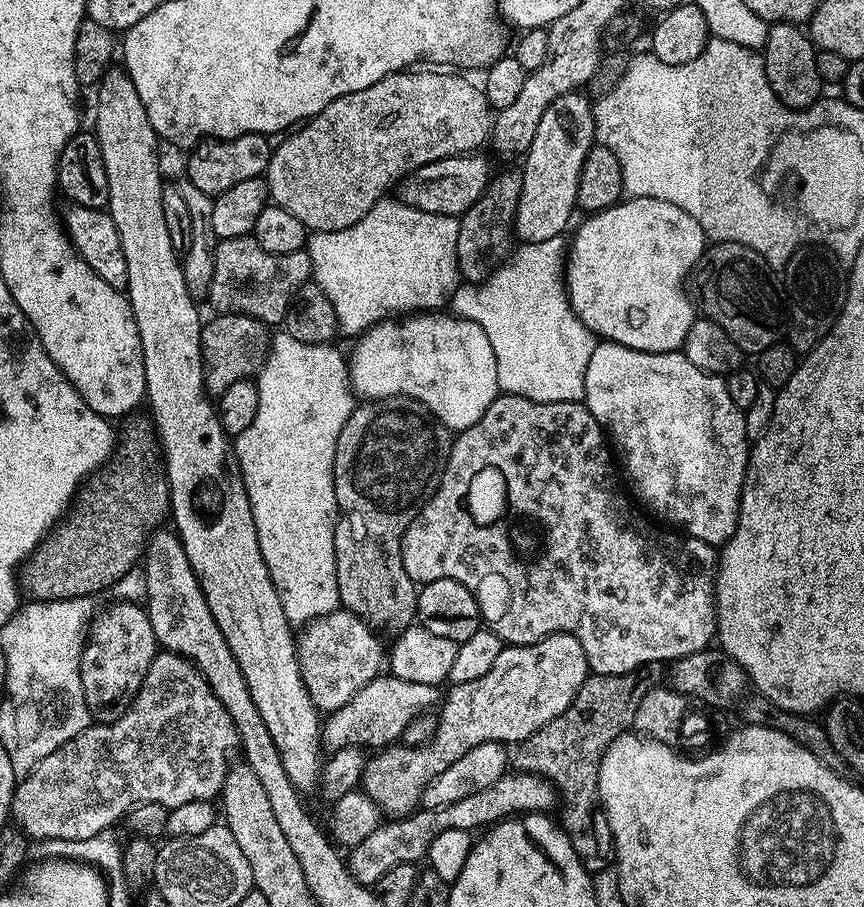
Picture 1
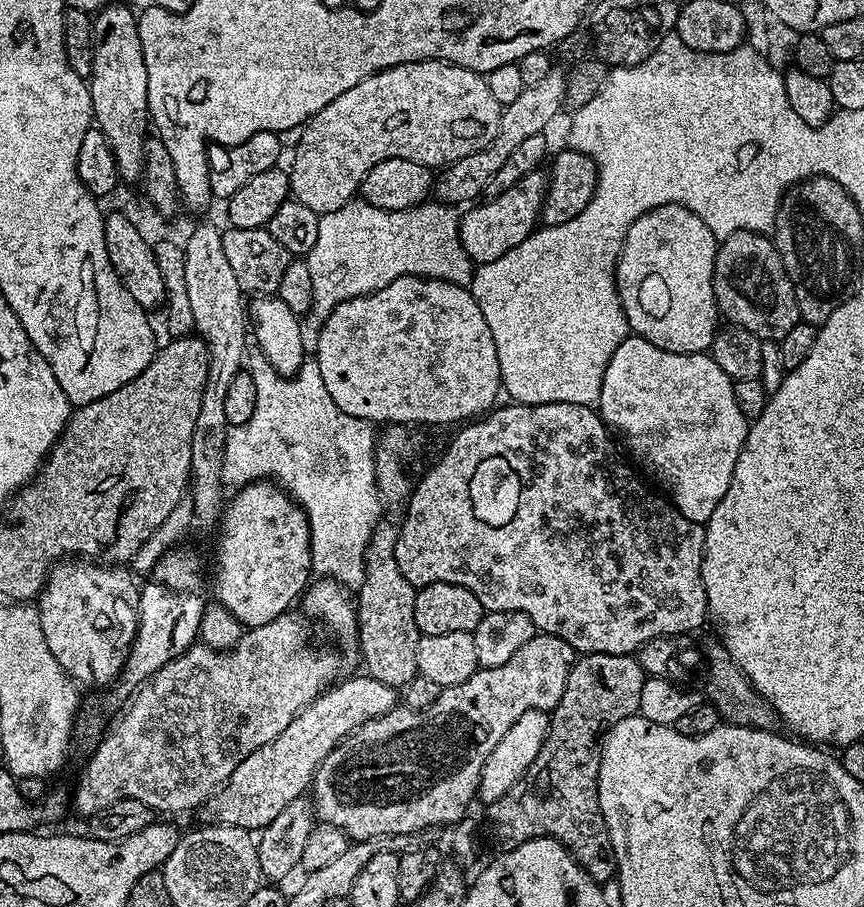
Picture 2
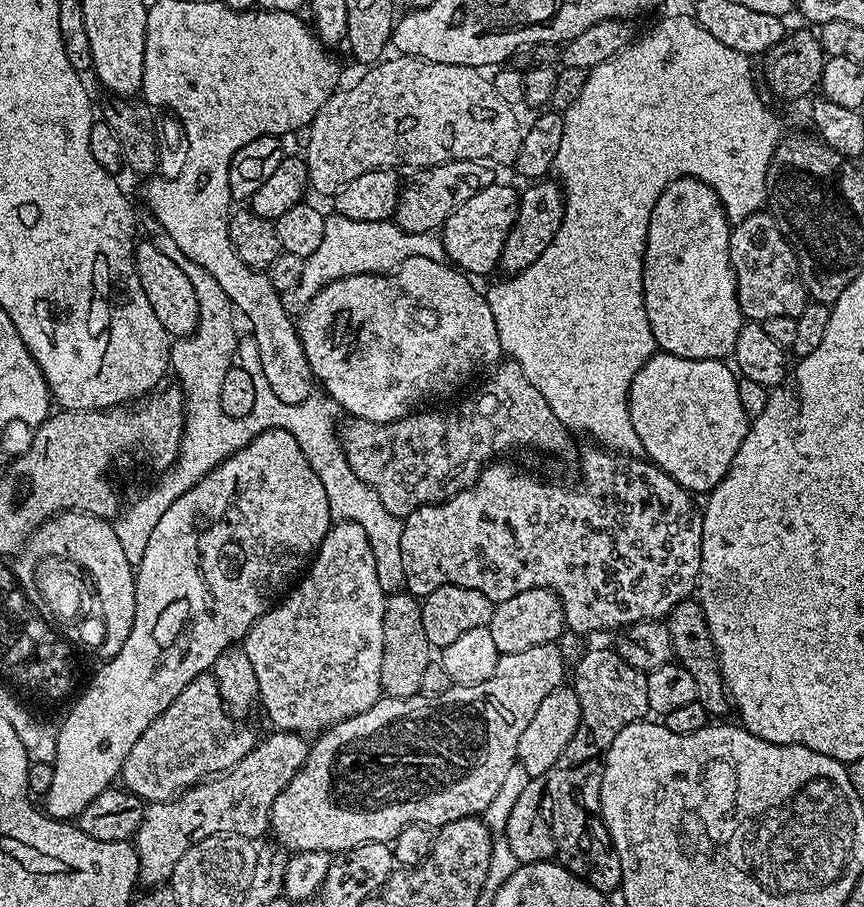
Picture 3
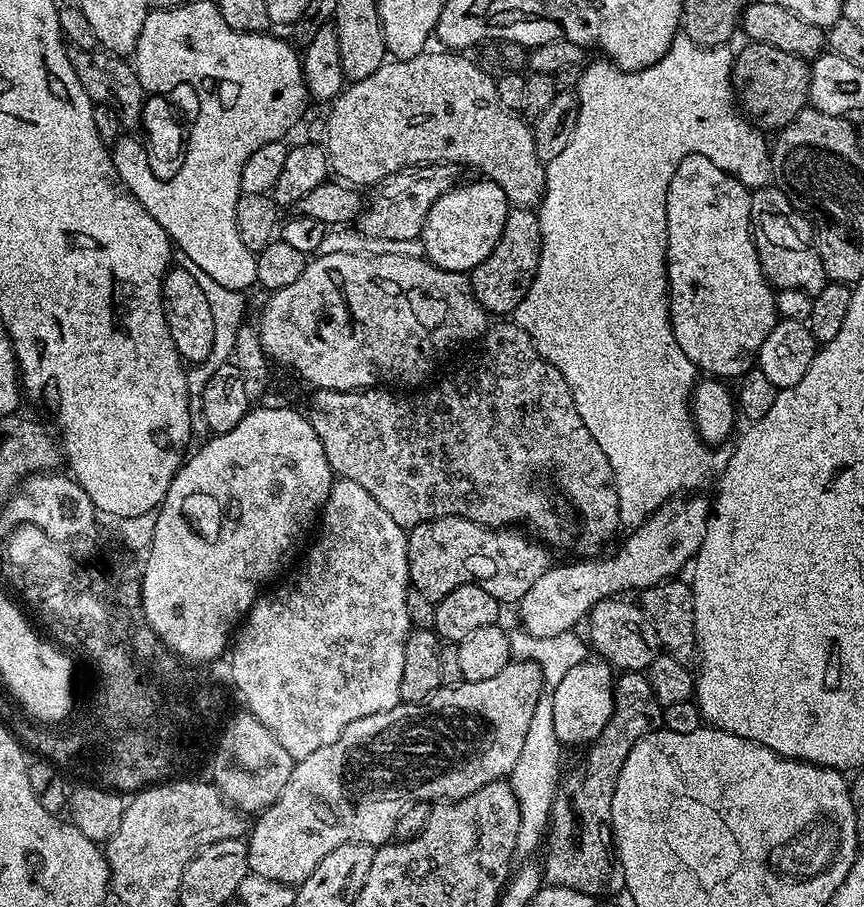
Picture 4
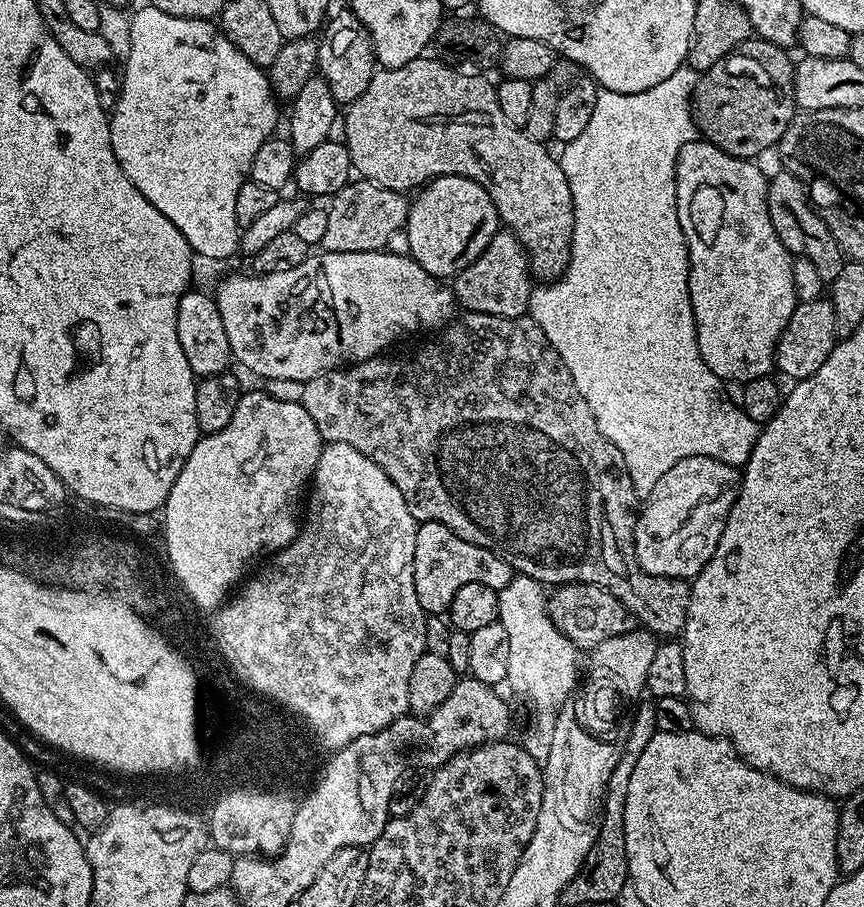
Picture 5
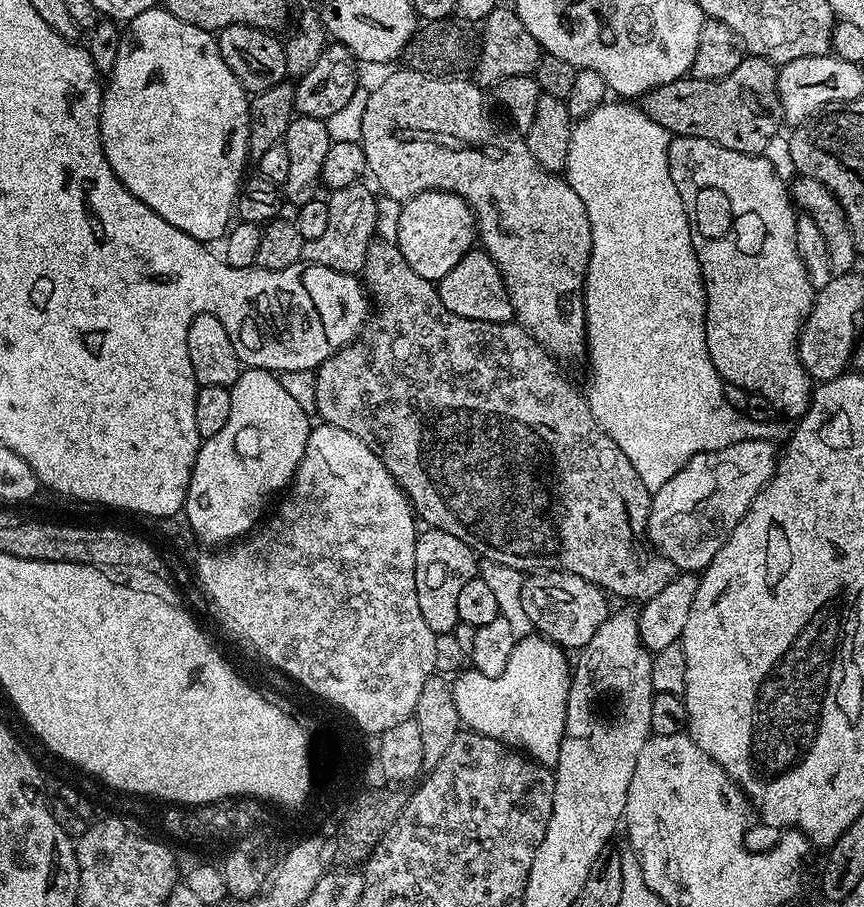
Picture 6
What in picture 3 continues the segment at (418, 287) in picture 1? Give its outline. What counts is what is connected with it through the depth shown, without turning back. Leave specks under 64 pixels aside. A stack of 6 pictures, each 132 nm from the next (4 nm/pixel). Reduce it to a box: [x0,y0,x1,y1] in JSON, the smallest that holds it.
[280,214,444,314]

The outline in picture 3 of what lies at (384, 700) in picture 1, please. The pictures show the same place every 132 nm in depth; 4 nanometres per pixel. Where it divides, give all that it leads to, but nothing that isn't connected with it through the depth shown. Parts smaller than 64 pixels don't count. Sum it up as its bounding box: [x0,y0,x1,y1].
[134,731,309,886]

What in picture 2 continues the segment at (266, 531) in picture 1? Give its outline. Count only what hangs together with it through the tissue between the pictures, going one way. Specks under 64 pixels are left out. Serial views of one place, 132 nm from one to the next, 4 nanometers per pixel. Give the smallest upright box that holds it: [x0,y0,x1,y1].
[227,350,382,590]

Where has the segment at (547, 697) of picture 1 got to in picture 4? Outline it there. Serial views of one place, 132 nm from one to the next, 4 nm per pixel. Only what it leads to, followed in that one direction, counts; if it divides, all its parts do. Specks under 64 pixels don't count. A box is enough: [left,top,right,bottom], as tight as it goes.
[246,660,545,886]

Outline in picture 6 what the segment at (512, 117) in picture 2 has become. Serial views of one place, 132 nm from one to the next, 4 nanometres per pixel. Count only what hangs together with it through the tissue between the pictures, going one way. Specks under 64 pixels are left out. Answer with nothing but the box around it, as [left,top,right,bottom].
[303,182,380,273]

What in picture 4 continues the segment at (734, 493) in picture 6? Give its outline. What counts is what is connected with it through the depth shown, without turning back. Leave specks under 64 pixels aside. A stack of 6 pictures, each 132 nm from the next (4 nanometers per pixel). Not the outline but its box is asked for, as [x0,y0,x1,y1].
[518,494,710,638]

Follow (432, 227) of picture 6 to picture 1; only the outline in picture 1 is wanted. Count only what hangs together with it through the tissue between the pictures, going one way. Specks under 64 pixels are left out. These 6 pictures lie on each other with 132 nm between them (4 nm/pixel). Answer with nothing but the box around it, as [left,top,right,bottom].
[514,90,596,244]

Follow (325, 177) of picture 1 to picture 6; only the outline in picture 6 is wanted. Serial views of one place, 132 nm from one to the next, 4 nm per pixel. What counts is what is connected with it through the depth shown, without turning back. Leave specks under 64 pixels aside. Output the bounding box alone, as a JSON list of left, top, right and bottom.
[359,71,592,361]

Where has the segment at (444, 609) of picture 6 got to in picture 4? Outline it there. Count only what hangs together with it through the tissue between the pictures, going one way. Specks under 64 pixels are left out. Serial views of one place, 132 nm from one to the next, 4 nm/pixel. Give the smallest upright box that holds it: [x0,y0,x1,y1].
[408,516,550,605]

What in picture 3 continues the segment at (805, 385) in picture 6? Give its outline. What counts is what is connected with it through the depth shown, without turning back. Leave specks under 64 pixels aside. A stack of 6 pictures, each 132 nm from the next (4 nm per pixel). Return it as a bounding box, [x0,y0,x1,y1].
[644,176,746,360]

